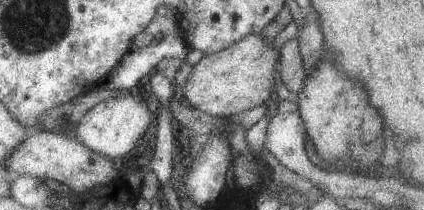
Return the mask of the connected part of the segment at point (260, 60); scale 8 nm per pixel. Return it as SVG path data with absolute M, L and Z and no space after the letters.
M259 35L245 36L224 50L204 55L192 66L187 80L181 87L183 100L195 110L220 119L233 114L243 114L255 106L263 105L273 87L277 57L273 40L263 40Z

